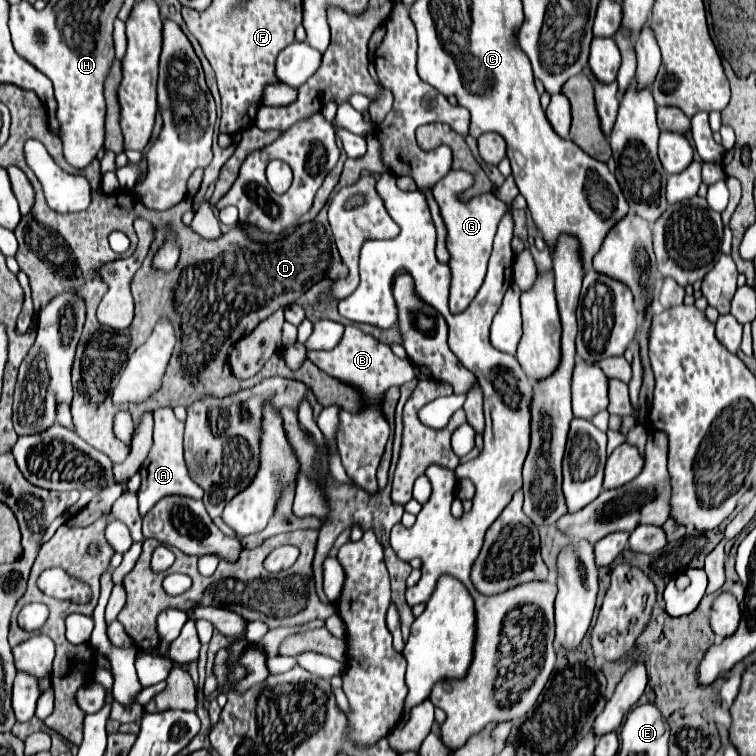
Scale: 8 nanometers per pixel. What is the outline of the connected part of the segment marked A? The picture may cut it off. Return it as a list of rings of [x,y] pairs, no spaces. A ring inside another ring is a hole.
[[[160,408],[154,412],[154,444],[146,462],[142,464],[142,484],[138,490],[138,510],[144,518],[154,504],[166,496],[190,496],[194,500],[202,498],[202,488],[188,476],[184,456],[182,456],[182,436],[184,424],[176,420],[172,408]]]

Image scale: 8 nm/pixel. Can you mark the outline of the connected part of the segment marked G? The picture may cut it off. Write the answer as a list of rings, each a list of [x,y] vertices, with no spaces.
[[[450,170],[436,186],[434,186],[434,200],[440,206],[442,218],[448,228],[448,252],[450,252],[450,270],[452,270],[452,286],[450,286],[450,310],[452,312],[462,312],[472,298],[476,296],[478,288],[482,286],[484,274],[488,260],[490,258],[494,234],[496,234],[498,224],[502,216],[508,212],[508,204],[496,198],[494,194],[482,194],[476,196],[470,202],[460,202],[458,194],[464,190],[462,188],[462,170]]]

